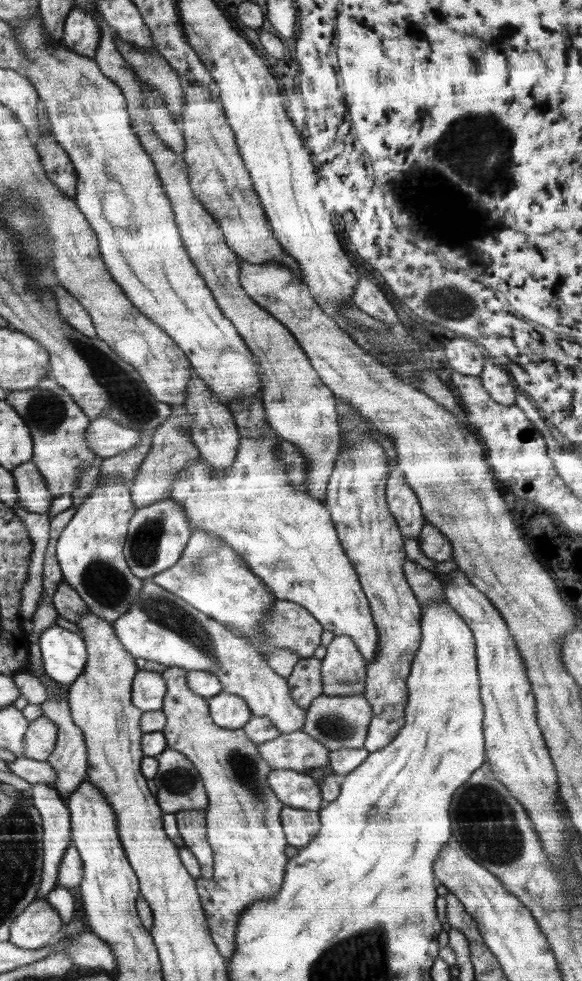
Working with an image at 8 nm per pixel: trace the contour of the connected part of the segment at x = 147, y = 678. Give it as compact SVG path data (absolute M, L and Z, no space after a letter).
M141 670L136 673L132 685L132 702L143 712L158 711L163 709L163 698L167 694L167 682L162 674L148 670Z

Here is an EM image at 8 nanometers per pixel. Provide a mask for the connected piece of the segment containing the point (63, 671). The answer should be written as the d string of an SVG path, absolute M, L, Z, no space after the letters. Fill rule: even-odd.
M55 624L40 635L39 649L45 674L64 685L71 685L84 670L86 644L78 633Z

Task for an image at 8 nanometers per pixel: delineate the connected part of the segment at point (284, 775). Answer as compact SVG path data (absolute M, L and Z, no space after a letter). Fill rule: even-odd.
M272 769L268 774L268 787L280 802L294 808L320 811L320 787L310 776L294 770Z

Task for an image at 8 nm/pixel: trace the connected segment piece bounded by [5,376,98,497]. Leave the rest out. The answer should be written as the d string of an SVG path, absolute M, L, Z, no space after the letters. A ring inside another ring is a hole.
M48 376L28 390L11 390L5 398L18 410L31 429L35 448L32 462L42 472L49 492L54 497L71 494L79 488L81 476L97 461L85 437L91 420L72 400L68 391L62 388L54 377Z

